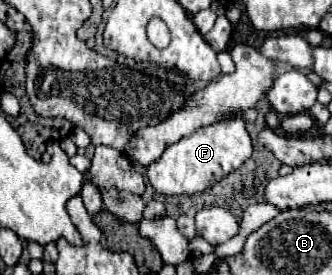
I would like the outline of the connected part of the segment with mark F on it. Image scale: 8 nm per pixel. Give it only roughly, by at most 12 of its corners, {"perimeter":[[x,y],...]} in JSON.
{"perimeter":[[244,119],[168,145],[146,175],[162,195],[202,193],[252,155]]}

